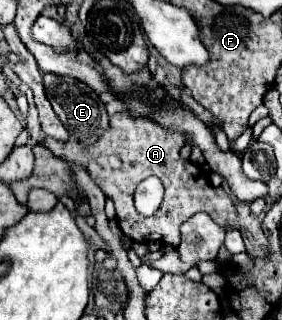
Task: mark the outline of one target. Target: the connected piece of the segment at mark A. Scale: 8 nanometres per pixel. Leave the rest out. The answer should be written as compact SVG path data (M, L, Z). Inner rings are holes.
M121 111L111 117L111 125L107 133L93 145L83 147L73 137L69 141L57 141L53 137L45 137L43 145L51 149L57 157L85 167L85 171L101 187L105 197L115 201L117 223L123 235L129 237L131 241L169 243L177 247L181 223L199 211L209 213L215 219L215 223L223 227L225 225L237 227L237 213L231 197L221 187L213 189L211 183L207 181L207 173L201 167L181 159L179 151L185 145L185 137L179 131L165 131L165 127L161 127L159 123L153 123L151 119L133 119L133 115L129 115L127 111ZM151 175L161 179L165 187L165 197L161 207L151 217L143 217L137 213L133 205L133 193L137 183Z

